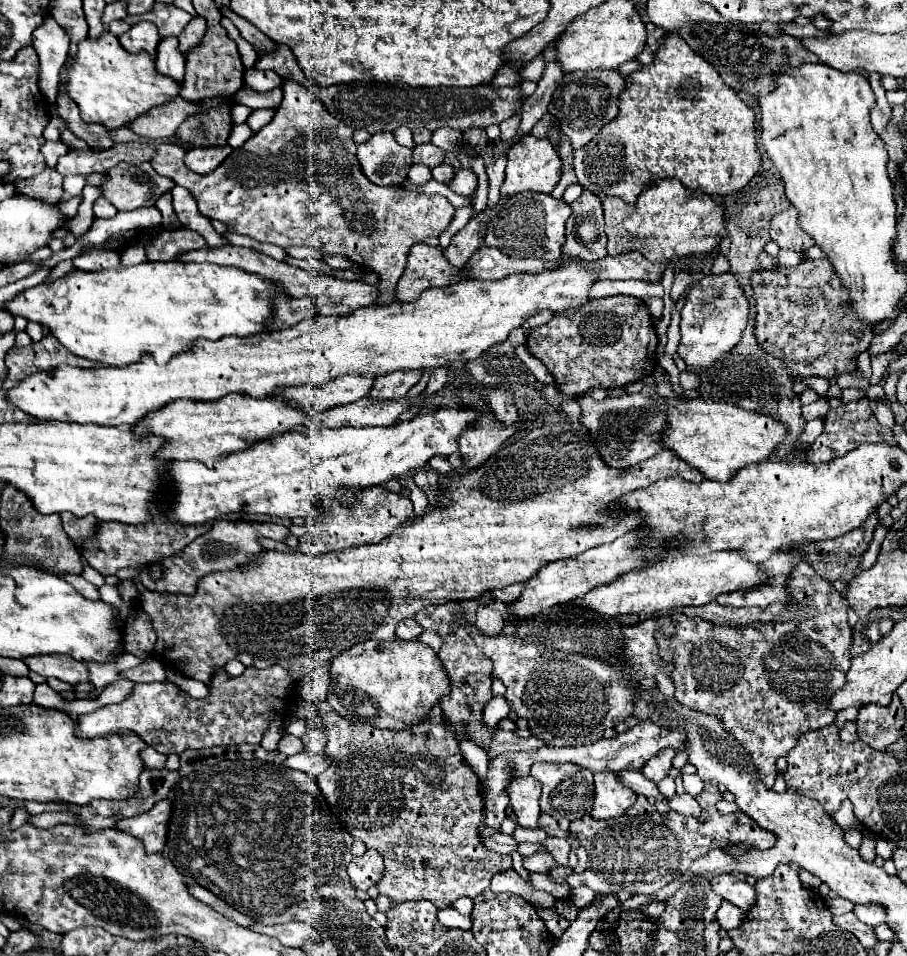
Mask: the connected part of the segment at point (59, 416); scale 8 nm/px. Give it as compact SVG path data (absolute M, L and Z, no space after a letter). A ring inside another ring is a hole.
M568 258L568 266L550 270L548 274L516 274L496 282L464 280L446 288L424 290L414 302L392 302L388 306L358 308L344 316L314 316L296 326L280 332L256 334L250 338L220 338L216 342L196 340L186 352L172 356L164 366L158 366L150 354L144 354L140 362L128 366L96 366L96 368L74 368L58 366L54 370L42 370L26 376L18 386L6 390L6 400L24 414L42 422L74 422L74 424L100 424L100 426L122 426L136 424L140 418L166 406L174 400L210 402L224 394L246 394L250 398L264 398L276 386L302 386L312 382L324 384L342 374L364 374L380 376L394 370L420 370L440 368L448 362L468 362L486 352L492 344L504 342L508 334L522 326L524 320L534 316L538 310L550 308L554 312L576 308L588 302L588 290L596 282L596 274L588 274L578 258Z

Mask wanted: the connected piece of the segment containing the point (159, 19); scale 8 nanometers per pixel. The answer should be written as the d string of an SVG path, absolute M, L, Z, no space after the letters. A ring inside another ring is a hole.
M154 4L150 12L142 14L142 16L126 16L124 22L128 24L138 24L140 20L148 20L154 22L158 28L160 38L168 38L168 36L178 36L184 26L188 24L188 20L192 20L192 16L180 8L176 8L174 4Z

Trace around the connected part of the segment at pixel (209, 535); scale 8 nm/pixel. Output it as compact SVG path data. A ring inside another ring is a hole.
M218 520L214 526L200 534L194 542L190 542L176 558L166 558L162 564L162 578L154 580L148 574L140 574L140 582L156 592L172 592L172 594L194 594L196 592L196 582L208 574L208 572L218 572L226 568L234 568L246 562L256 560L256 554L262 552L258 544L258 536L266 536L272 540L282 542L286 536L290 536L288 528L282 524L250 524L250 522L230 522L230 520Z

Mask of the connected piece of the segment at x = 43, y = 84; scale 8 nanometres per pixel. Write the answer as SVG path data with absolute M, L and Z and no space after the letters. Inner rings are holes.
M52 16L34 32L34 48L40 58L40 90L52 104L58 94L60 68L66 62L70 39Z

